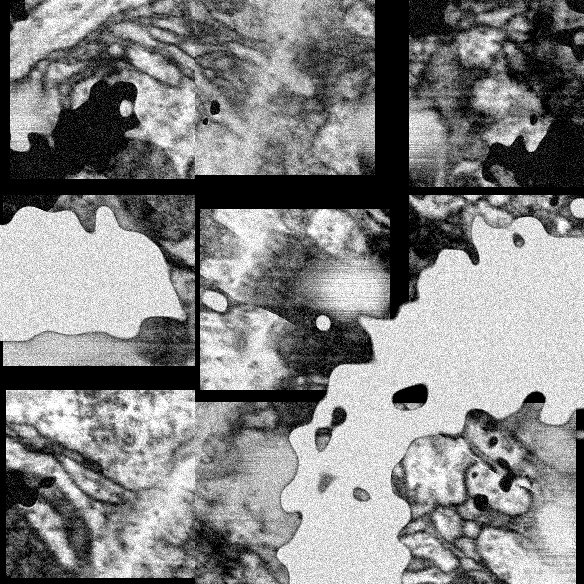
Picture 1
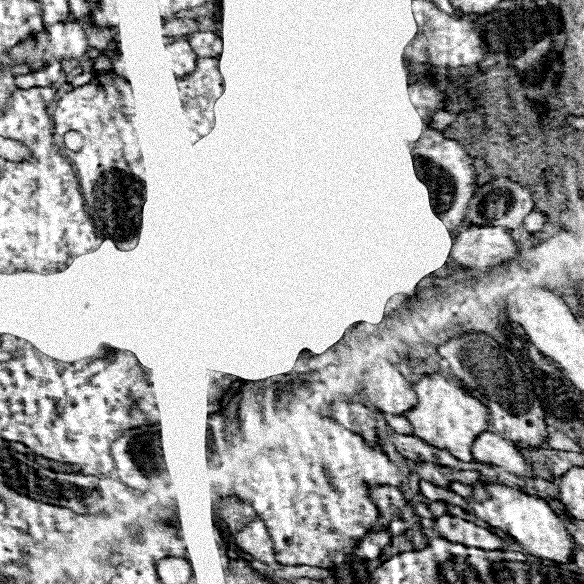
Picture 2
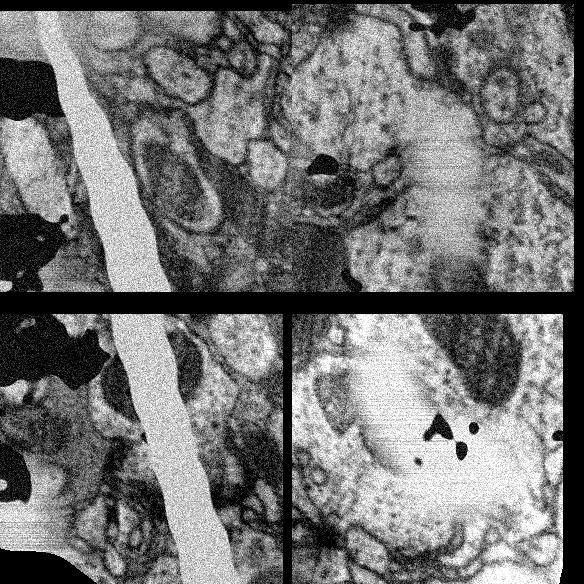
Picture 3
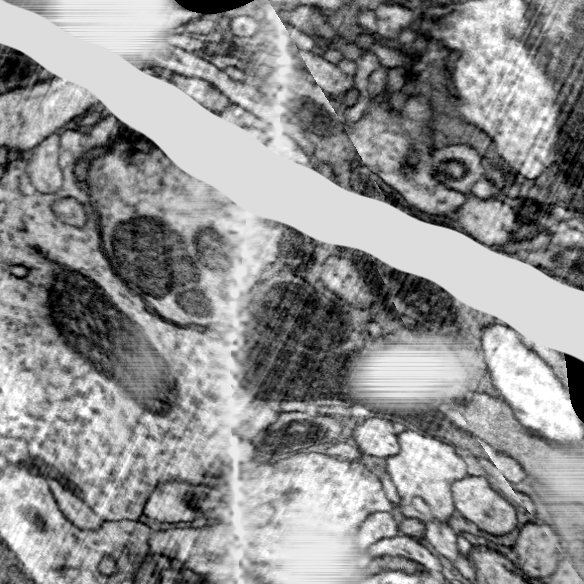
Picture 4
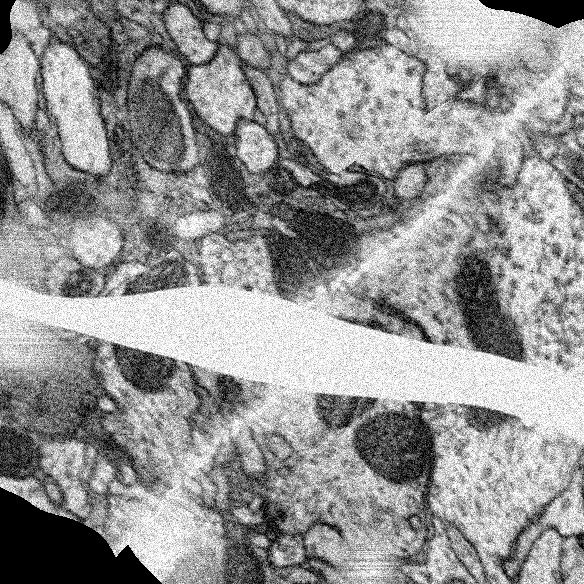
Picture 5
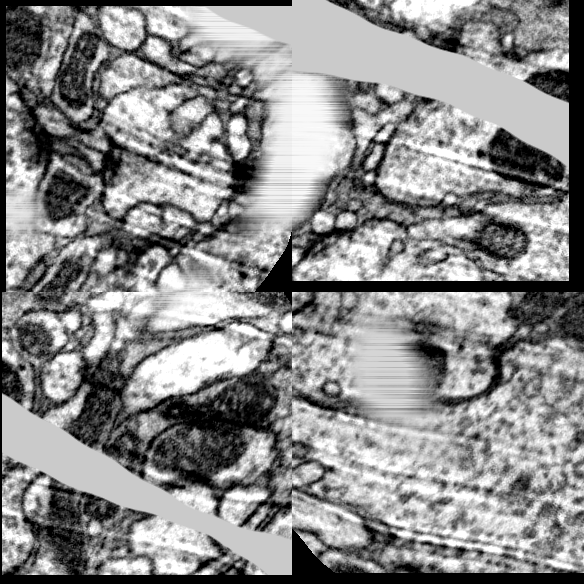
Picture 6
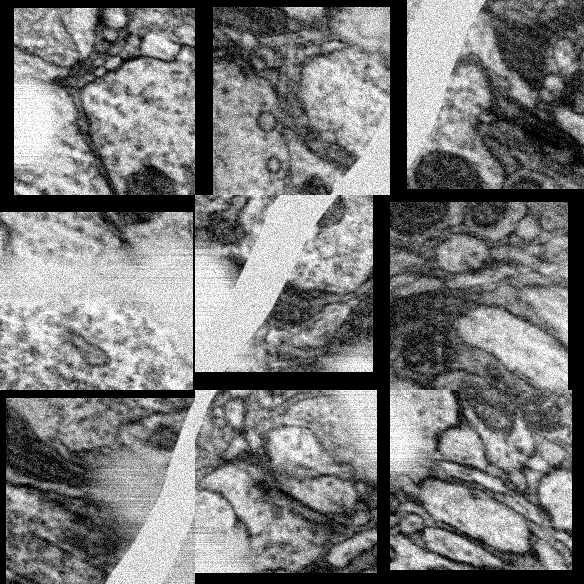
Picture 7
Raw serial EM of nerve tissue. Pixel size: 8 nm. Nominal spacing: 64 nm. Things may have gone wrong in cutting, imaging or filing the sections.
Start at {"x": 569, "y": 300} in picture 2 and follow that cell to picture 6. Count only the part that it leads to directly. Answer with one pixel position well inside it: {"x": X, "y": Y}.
{"x": 133, "y": 354}

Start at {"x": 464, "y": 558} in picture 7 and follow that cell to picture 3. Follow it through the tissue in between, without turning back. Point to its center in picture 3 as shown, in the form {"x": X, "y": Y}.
{"x": 264, "y": 29}

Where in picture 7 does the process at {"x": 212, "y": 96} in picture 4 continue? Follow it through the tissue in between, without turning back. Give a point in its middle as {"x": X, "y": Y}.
{"x": 163, "y": 44}

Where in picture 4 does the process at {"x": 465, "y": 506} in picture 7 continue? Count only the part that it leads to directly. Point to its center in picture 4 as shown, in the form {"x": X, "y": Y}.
{"x": 497, "y": 577}

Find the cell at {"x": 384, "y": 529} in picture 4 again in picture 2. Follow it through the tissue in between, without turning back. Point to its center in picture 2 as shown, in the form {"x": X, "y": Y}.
{"x": 389, "y": 499}

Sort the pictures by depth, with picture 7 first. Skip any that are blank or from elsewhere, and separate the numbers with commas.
7, 6, 2, 5, 3, 1, 4

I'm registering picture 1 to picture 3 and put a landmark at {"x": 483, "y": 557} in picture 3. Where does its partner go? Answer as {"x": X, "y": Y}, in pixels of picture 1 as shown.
{"x": 31, "y": 78}

